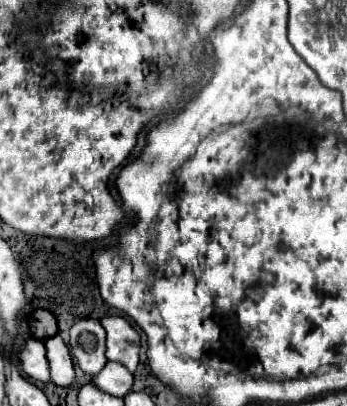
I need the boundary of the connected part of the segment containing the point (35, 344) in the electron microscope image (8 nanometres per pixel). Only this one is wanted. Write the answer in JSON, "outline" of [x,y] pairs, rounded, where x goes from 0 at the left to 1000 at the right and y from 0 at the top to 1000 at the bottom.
{"outline":[[[78,835],[66,855],[49,865],[49,884],[72,914],[78,929],[101,938],[141,938],[141,909],[130,884],[130,850],[112,835]]]}

